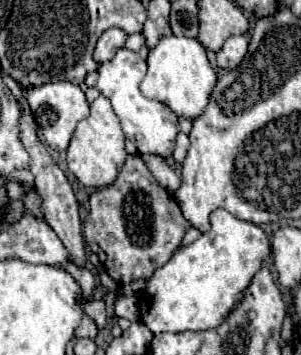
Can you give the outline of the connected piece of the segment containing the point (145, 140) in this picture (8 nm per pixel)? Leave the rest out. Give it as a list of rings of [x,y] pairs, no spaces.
[[[119,48],[117,54],[113,56],[113,60],[107,60],[99,66],[97,90],[105,98],[109,98],[113,112],[121,120],[125,136],[135,142],[135,146],[141,154],[147,152],[147,154],[159,154],[163,158],[169,158],[175,150],[175,138],[179,134],[179,120],[173,112],[169,112],[169,108],[165,108],[165,104],[149,100],[141,94],[139,84],[141,84],[145,72],[147,72],[147,64],[137,52]]]

